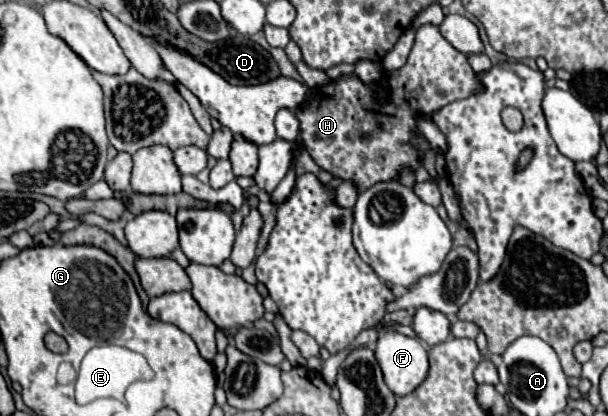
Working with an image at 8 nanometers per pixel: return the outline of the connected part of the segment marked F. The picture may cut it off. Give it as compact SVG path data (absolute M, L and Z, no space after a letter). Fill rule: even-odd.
M388 332L378 338L376 360L382 362L386 386L396 396L406 396L418 388L428 374L428 352L418 338Z

